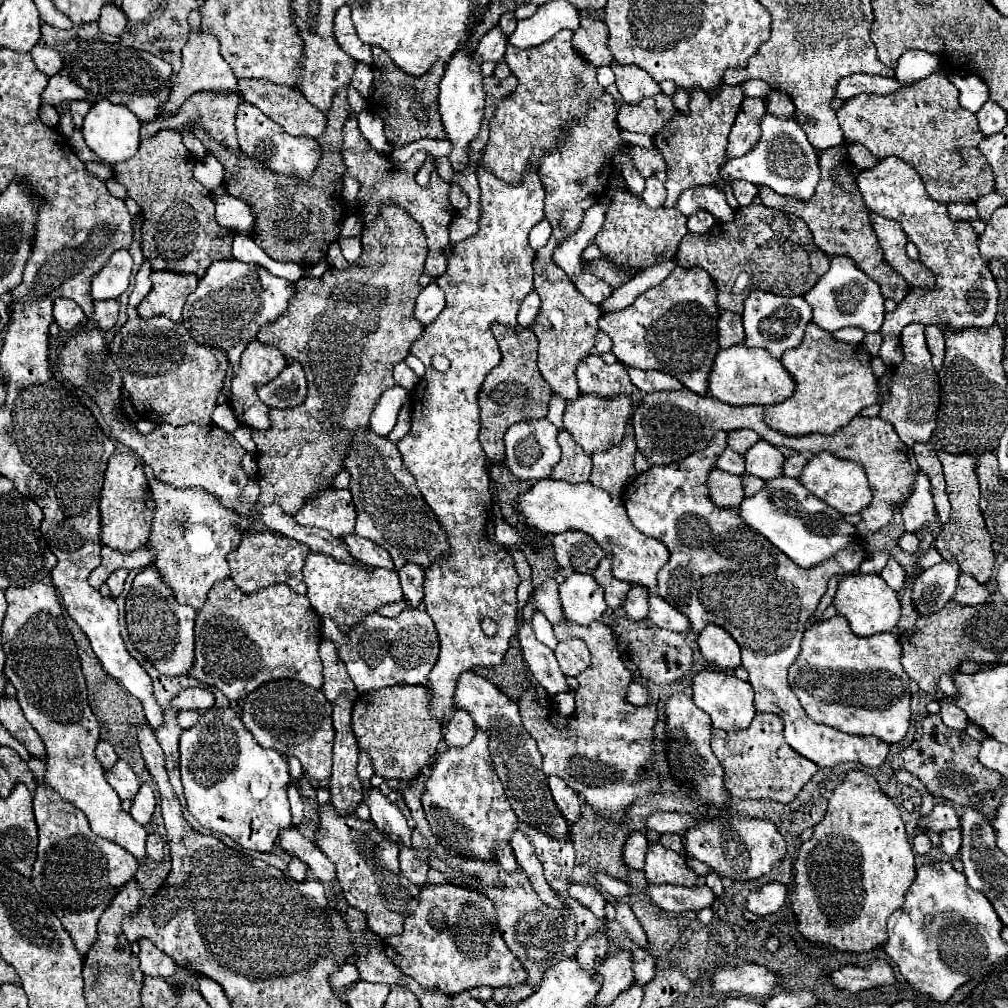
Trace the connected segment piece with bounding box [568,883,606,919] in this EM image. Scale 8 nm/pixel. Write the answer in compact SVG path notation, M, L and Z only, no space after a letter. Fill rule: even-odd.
M572 883L568 889L570 889L570 895L572 895L574 899L578 899L584 907L588 907L598 919L604 919L604 917L606 917L606 911L604 911L606 899L604 899L604 895L602 895L596 887Z

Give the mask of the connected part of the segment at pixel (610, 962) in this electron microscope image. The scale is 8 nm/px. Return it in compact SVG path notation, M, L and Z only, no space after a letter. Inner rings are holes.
M630 951L612 953L596 971L600 991L590 1003L590 1007L608 1007L622 991L630 989L634 983L630 967L632 967Z

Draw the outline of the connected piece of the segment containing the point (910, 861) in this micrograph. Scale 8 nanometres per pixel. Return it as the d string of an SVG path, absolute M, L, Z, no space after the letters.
M850 769L844 777L844 781L832 791L832 797L828 799L828 809L826 809L826 815L824 819L814 827L814 835L802 843L800 851L798 851L798 859L794 863L794 869L796 869L796 883L794 883L794 891L790 893L790 901L792 901L792 911L796 915L796 921L798 921L798 931L810 939L810 941L818 941L818 943L832 943L834 947L842 949L842 951L872 951L872 949L878 949L878 945L882 945L886 941L886 921L888 917L904 903L904 895L908 891L908 887L912 885L914 881L914 875L916 875L916 869L914 869L914 851L910 849L910 843L908 843L908 837L906 837L906 829L904 829L904 823L900 819L900 813L894 805L894 801L880 789L880 785L876 783L876 779L862 771L862 769Z

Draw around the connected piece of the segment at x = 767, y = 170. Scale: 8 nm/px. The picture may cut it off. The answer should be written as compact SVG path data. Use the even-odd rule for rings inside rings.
M770 113L762 117L762 137L752 147L750 153L738 159L730 159L722 165L722 179L746 179L750 183L768 185L780 195L788 195L794 199L810 201L816 191L816 183L820 183L820 169L818 169L818 153L810 145L806 133L794 119L778 119Z

